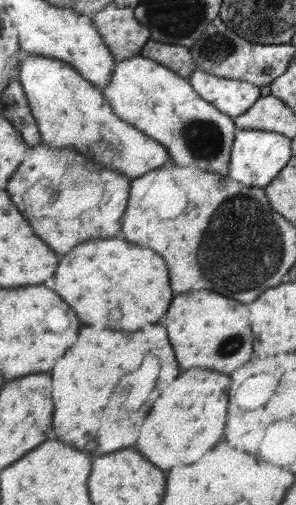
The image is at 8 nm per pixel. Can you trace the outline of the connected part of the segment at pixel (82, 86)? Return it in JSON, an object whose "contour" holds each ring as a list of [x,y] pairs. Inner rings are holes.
{"contour":[[[30,53],[20,61],[17,76],[46,145],[57,149],[74,147],[80,153],[94,157],[94,161],[116,168],[132,179],[171,163],[166,146],[118,116],[103,90],[83,77],[70,63]]]}

